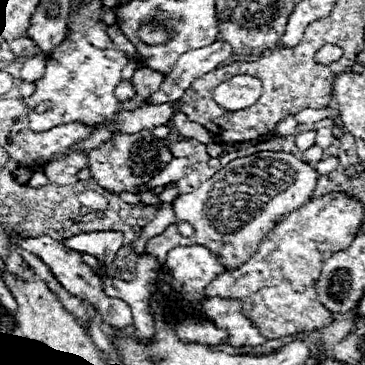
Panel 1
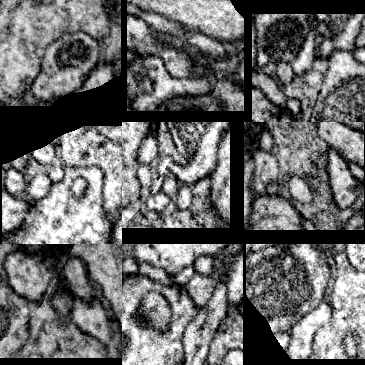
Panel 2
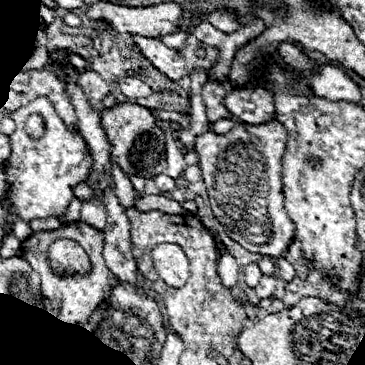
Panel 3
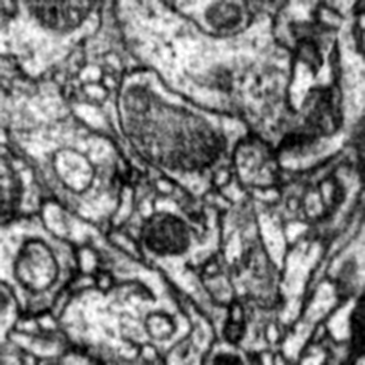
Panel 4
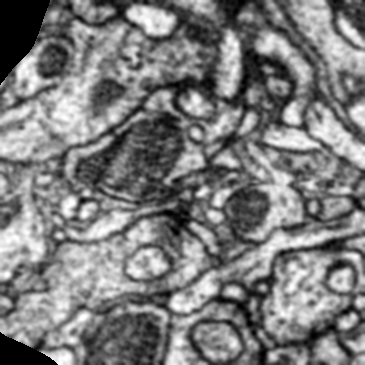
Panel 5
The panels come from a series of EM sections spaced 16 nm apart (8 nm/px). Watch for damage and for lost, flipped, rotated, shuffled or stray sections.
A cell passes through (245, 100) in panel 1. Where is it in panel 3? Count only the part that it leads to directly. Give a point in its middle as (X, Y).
(172, 264)

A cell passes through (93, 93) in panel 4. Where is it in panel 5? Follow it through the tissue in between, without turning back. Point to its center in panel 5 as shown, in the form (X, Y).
(88, 209)

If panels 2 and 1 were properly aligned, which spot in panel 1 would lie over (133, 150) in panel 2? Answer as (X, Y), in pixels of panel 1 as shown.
(281, 111)

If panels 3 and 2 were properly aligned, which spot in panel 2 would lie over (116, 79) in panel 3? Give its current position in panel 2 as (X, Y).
(290, 173)

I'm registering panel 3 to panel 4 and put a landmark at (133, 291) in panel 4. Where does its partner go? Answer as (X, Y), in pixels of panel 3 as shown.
(83, 161)

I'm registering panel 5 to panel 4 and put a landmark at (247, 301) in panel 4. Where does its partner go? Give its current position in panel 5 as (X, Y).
(358, 190)

